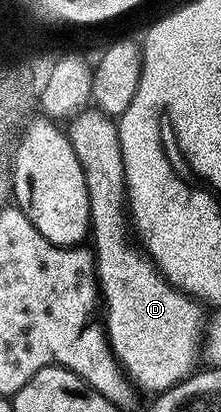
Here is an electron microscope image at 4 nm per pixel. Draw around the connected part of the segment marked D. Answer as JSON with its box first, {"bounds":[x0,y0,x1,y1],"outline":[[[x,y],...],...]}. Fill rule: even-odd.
{"bounds":[65,106,203,396],"outline":[[[88,106],[70,117],[69,123],[71,125],[65,128],[65,135],[69,145],[70,155],[79,163],[79,168],[83,171],[81,176],[81,183],[86,186],[87,193],[89,194],[89,210],[91,211],[91,218],[89,221],[89,227],[95,231],[95,236],[98,240],[97,246],[95,245],[96,253],[96,279],[99,282],[100,295],[103,301],[105,309],[105,327],[107,329],[107,336],[110,342],[111,350],[115,356],[115,359],[120,364],[120,367],[127,373],[128,379],[132,385],[139,389],[149,393],[149,396],[158,395],[161,392],[166,392],[172,388],[173,385],[177,385],[185,377],[191,375],[196,369],[197,356],[195,354],[195,348],[197,346],[197,338],[202,337],[203,334],[203,321],[201,322],[201,312],[199,310],[200,305],[194,301],[192,297],[187,296],[186,293],[180,292],[179,289],[174,289],[170,284],[160,275],[155,264],[152,263],[150,257],[142,250],[139,249],[133,242],[123,236],[123,227],[128,227],[129,220],[125,215],[125,185],[123,183],[123,160],[120,158],[120,146],[119,146],[119,126],[118,123],[112,117],[108,116],[106,112],[99,111],[98,107]]]}

